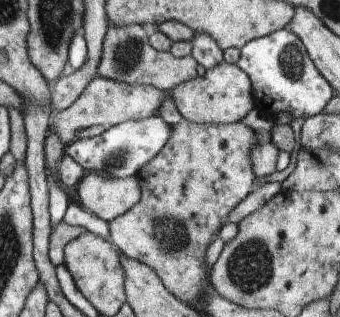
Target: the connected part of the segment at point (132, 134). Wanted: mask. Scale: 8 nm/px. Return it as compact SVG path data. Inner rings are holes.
M160 115L148 118L124 121L106 129L102 134L88 138L76 139L66 146L65 154L81 163L86 172L108 174L110 177L125 179L137 174L154 158L168 142L171 126Z

